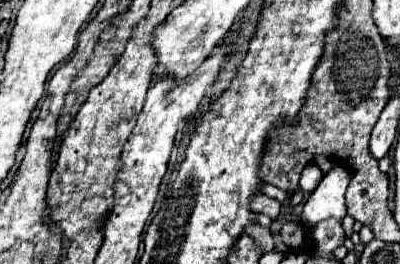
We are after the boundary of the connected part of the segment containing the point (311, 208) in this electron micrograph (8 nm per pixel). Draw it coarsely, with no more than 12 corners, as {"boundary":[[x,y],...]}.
{"boundary":[[335,165],[303,205],[303,225],[343,219],[349,171]]}

